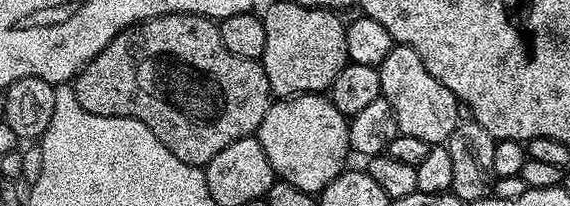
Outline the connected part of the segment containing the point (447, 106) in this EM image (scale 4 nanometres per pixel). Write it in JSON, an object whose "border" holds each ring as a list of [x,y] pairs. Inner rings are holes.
{"border":[[[403,44],[397,45],[384,58],[384,62],[377,67],[380,74],[381,96],[388,102],[392,102],[392,110],[396,113],[396,122],[399,132],[412,134],[412,138],[420,138],[432,146],[445,145],[450,139],[452,130],[460,123],[458,118],[458,99],[432,74],[428,74],[428,66],[412,50]]]}

